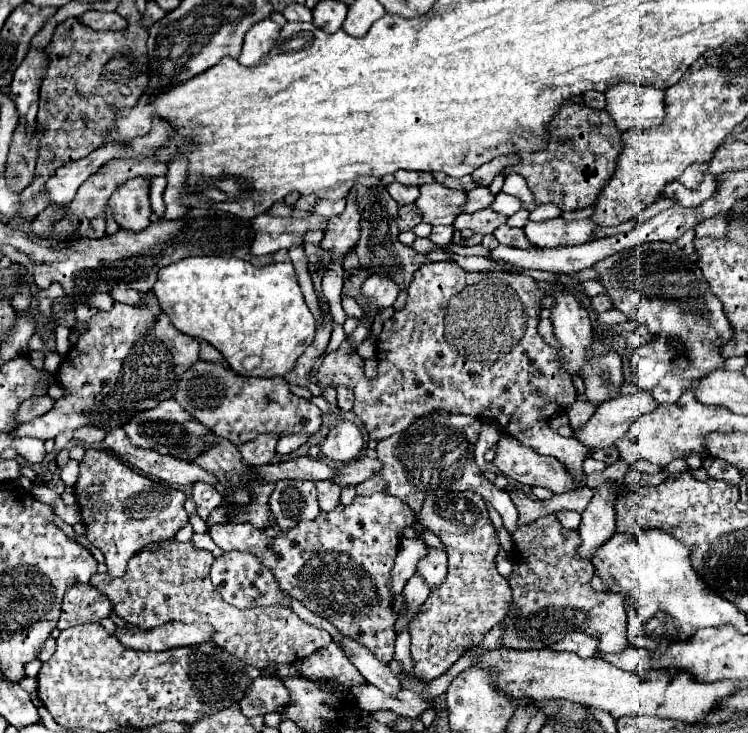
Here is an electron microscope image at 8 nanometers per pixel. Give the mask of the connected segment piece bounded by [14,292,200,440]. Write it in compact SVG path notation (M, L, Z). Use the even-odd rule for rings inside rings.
M152 292L144 294L144 302L146 304L140 308L114 302L110 312L98 312L88 320L86 332L82 332L78 342L64 356L64 364L56 372L56 382L64 390L62 398L54 400L54 408L48 414L42 414L32 422L20 424L14 430L14 436L32 436L48 440L56 438L60 432L76 430L80 426L96 426L112 432L116 428L122 428L124 422L132 418L132 414L158 406L162 400L168 400L176 394L176 380L180 380L180 376L190 370L194 362L200 360L198 340L174 328L168 314L160 310L158 300L152 296Z

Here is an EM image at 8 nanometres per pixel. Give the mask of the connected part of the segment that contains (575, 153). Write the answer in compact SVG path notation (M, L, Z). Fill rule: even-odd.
M564 102L560 112L550 122L548 132L550 142L546 150L520 154L522 162L502 170L502 174L508 170L522 174L534 194L536 204L554 202L560 210L576 210L594 204L602 188L616 172L616 162L622 152L622 132L616 128L616 122L604 110L592 110L588 106ZM560 138L566 138L566 142L556 142Z

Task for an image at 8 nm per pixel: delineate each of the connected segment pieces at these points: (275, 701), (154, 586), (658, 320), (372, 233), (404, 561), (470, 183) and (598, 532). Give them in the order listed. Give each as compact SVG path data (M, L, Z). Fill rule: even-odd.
M256 678L248 686L244 698L238 702L244 716L264 716L268 712L280 712L290 702L290 694L278 678Z
M174 540L164 542L162 548L164 550L158 552L138 552L128 562L128 570L122 578L112 578L108 572L96 572L90 578L90 584L108 594L114 604L114 612L126 622L148 630L170 620L208 622L216 630L214 642L220 648L260 670L268 662L294 664L296 660L306 658L332 642L326 630L304 622L292 608L266 606L240 610L224 602L208 578L208 570L214 562L212 552L196 550L190 542Z
M648 242L632 250L616 252L592 268L598 272L598 282L606 288L612 306L624 312L628 320L646 326L650 336L654 336L654 340L632 354L632 370L640 388L654 388L658 380L672 370L672 364L682 352L688 362L688 368L682 370L682 374L688 382L700 380L712 370L726 370L726 358L720 350L732 340L732 324L722 310L722 302L708 290L702 270L682 248L670 242Z
M360 176L356 178L352 190L356 194L356 202L358 202L358 210L360 210L360 242L356 244L356 254L360 258L360 264L370 270L372 274L380 274L384 278L390 278L392 282L396 282L396 286L400 290L406 290L412 282L412 274L418 270L420 264L426 262L424 256L420 256L418 252L414 252L410 246L404 246L402 242L398 242L398 202L388 194L386 186L382 186L380 178L376 176Z
M402 538L400 550L396 556L396 564L392 568L392 592L400 594L404 584L412 578L416 572L416 564L426 558L428 544L422 538Z
M466 174L466 176L462 176L462 178L450 178L450 176L448 176L448 178L444 180L444 186L448 186L448 188L458 188L458 190L468 190L468 192L470 192L470 190L474 190L478 184L474 182L472 176Z
M610 484L594 490L594 498L590 500L588 508L582 512L582 524L578 528L580 534L580 546L578 546L578 556L592 562L594 552L608 542L614 532L614 490Z

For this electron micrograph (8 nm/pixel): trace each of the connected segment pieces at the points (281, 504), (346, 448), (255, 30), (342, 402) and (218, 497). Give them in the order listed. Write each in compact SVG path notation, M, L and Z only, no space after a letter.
M280 480L270 498L270 508L280 530L290 530L302 520L318 516L316 482L312 480Z
M350 420L338 422L328 436L322 440L320 450L326 454L326 458L336 460L336 462L348 462L356 460L360 452L364 450L364 436L362 428L356 426Z
M270 18L254 24L244 38L244 48L238 62L244 66L256 66L256 62L260 62L272 50L272 46L278 40L278 34L280 26Z
M338 386L336 390L338 390L338 406L340 406L342 410L352 410L352 404L354 404L354 394L352 394L352 390L346 388L346 386Z
M196 482L192 488L192 498L198 506L198 516L200 518L208 518L212 514L212 510L216 510L222 504L222 494L216 490L216 486L206 484L206 482Z

